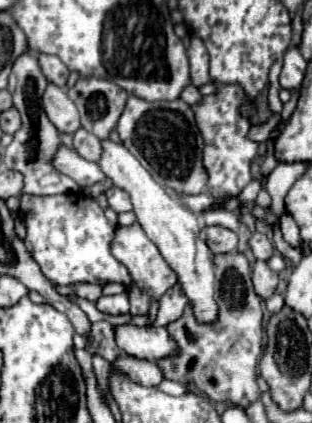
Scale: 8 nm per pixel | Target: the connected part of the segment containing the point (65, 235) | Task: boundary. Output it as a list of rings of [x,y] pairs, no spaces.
[[[21,195],[21,217],[27,227],[25,245],[33,259],[39,263],[43,275],[53,285],[75,283],[121,283],[125,289],[131,285],[131,275],[123,263],[111,255],[111,241],[117,225],[109,223],[103,209],[89,195]]]

